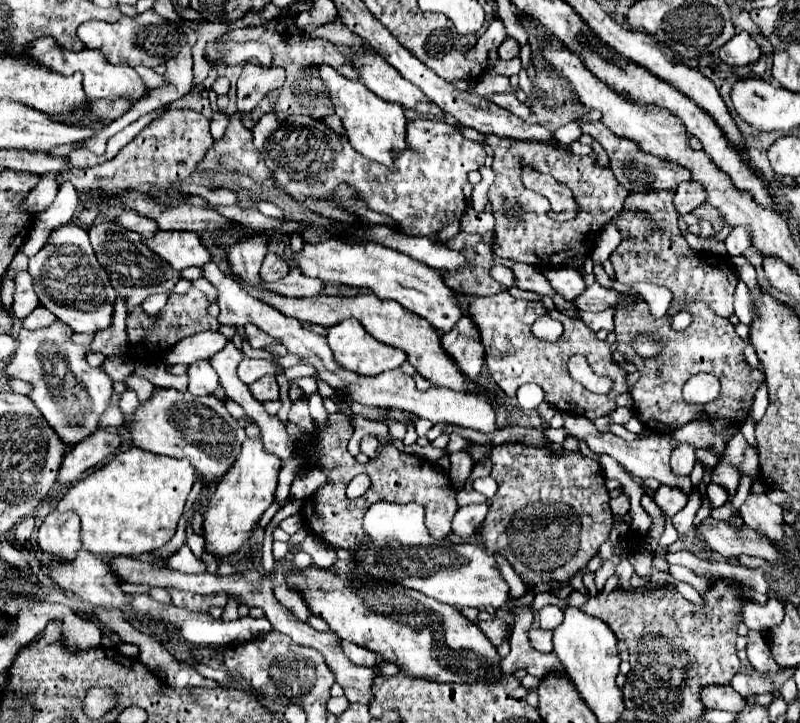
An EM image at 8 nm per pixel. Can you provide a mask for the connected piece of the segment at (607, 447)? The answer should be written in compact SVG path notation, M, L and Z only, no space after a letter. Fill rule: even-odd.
M565 415L565 429L567 429L567 435L575 435L577 439L585 439L589 449L595 451L595 453L607 453L611 455L617 463L623 465L623 469L627 473L631 473L633 477L639 477L639 479L647 479L647 477L653 477L657 479L659 483L665 483L665 485L675 485L675 487L683 487L683 491L691 493L691 481L689 477L687 479L675 479L675 475L671 475L671 467L669 467L669 453L671 453L671 447L669 447L669 435L659 435L659 433L653 433L649 435L647 439L641 439L641 441L625 441L617 435L611 435L611 433L599 433L591 421L587 421L585 417L575 417L575 415Z

